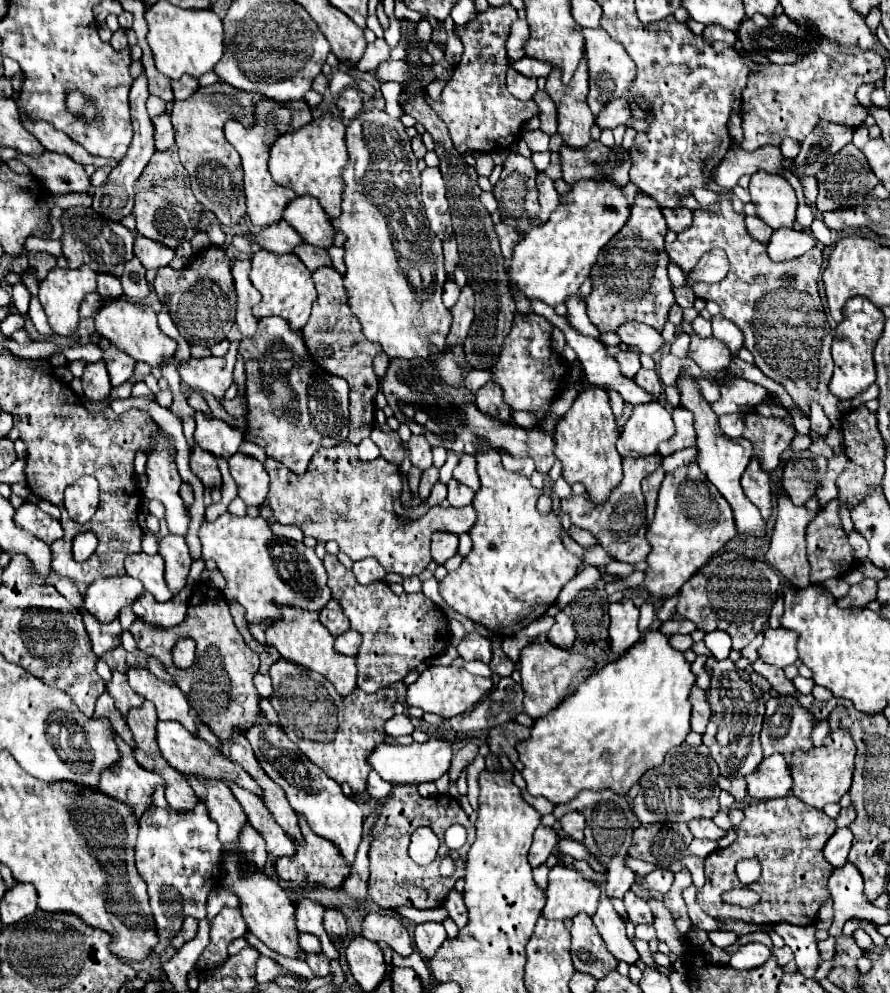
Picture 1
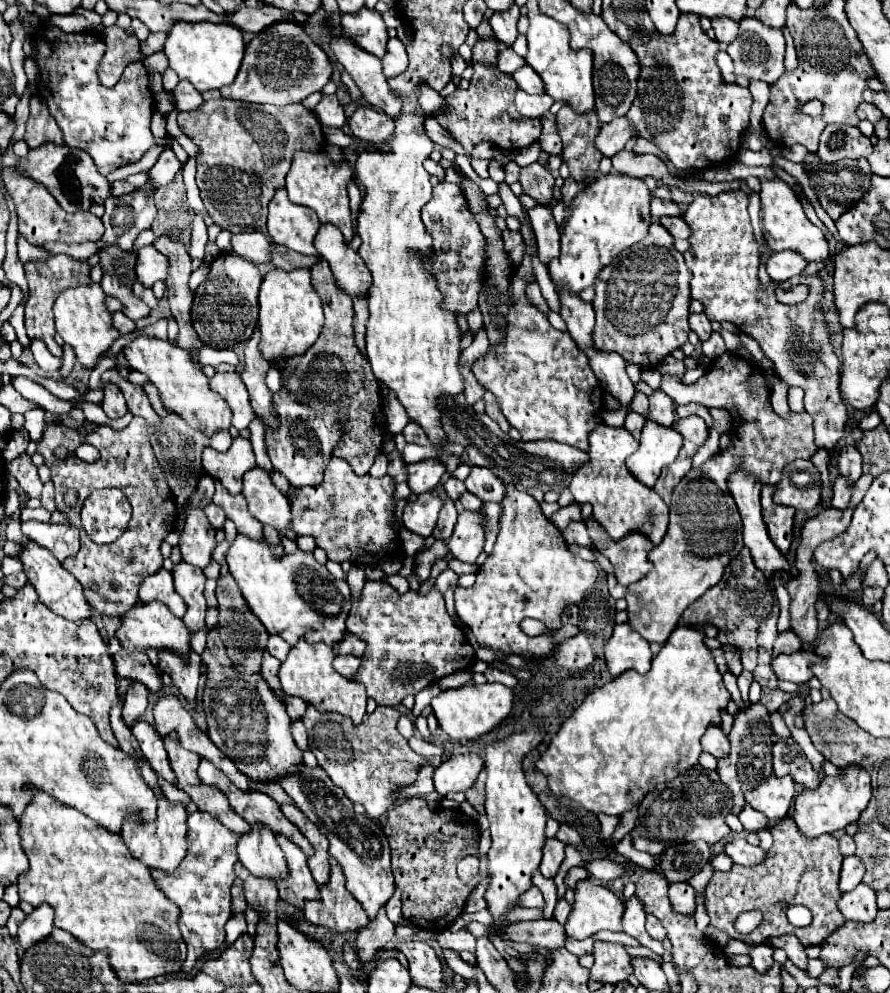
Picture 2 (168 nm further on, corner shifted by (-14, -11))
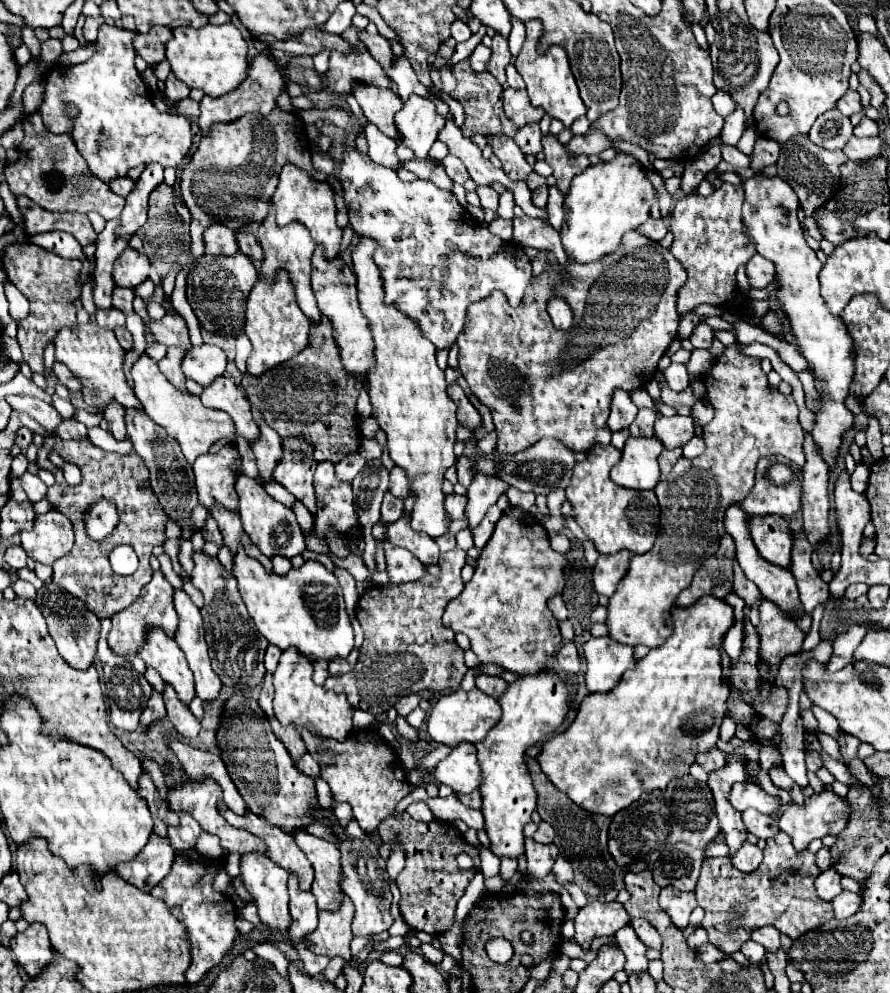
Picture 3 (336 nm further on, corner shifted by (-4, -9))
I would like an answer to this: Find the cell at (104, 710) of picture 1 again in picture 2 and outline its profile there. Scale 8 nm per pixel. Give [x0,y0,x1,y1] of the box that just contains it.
[122,682,150,726]

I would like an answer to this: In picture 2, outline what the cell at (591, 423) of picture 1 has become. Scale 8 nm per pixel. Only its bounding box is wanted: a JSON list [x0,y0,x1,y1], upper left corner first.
[570,428,668,544]

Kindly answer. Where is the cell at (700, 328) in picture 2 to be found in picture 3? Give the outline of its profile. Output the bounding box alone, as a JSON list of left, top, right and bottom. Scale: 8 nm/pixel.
[690,322,712,348]

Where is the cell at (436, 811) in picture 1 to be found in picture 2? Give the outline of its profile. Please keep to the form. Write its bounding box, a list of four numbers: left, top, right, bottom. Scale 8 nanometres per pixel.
[382,798,478,932]

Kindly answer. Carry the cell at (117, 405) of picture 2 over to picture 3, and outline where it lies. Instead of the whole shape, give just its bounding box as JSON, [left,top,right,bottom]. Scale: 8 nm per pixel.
[104,402,128,440]

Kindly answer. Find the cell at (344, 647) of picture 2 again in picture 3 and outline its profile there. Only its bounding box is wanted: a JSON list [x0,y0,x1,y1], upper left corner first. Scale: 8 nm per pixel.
[330,648,358,674]

